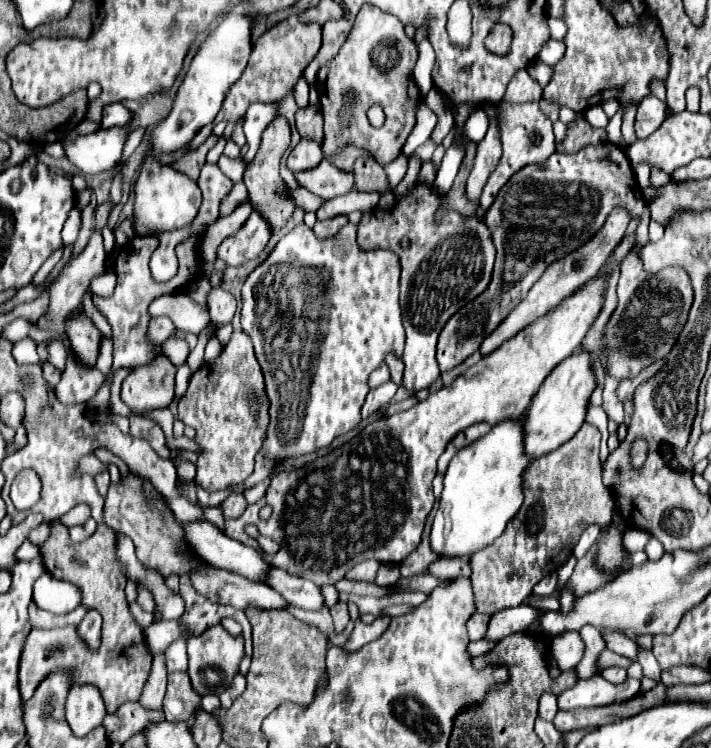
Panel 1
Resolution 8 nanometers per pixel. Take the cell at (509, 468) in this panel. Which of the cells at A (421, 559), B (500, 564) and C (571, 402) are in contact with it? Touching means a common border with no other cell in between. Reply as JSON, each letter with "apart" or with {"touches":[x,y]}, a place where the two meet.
{"A":{"touches":[430,545]},"B":{"touches":[513,516]},"C":{"touches":[523,440]}}

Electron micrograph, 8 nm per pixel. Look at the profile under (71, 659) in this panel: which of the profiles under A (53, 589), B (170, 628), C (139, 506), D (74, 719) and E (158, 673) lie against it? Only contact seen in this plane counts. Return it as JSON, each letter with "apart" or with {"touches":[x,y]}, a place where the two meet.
{"A":{"touches":[69,582]},"B":{"touches":[145,644]},"C":{"touches":[110,527]},"D":{"touches":[99,691]},"E":{"touches":[146,679]}}

